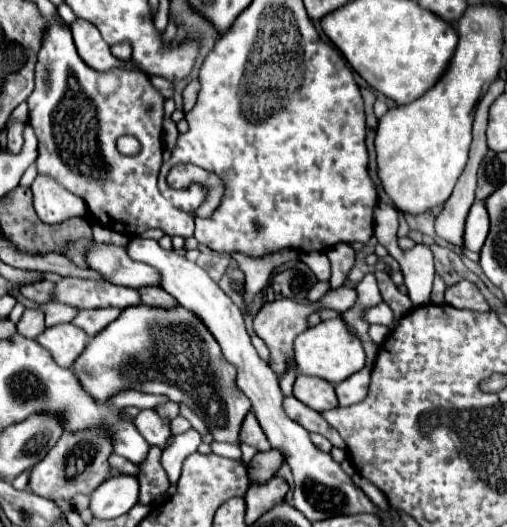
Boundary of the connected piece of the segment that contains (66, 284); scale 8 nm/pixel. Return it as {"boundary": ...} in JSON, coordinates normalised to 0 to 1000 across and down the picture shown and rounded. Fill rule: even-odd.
{"boundary":[[[122,526],[110,537],[107,571],[138,579],[146,586],[189,586],[189,583],[256,583],[276,575],[268,548],[233,545],[213,533]]]}

